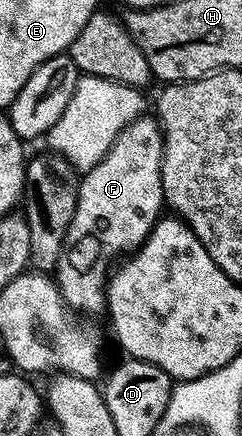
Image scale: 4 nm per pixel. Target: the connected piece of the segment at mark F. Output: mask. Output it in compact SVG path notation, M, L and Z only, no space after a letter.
M142 117L131 121L131 125L123 128L106 155L92 169L80 176L77 184L75 217L67 229L63 253L59 257L55 272L55 282L61 294L61 300L65 302L65 306L70 311L74 313L82 311L85 315L97 315L100 311L102 314L106 310L111 268L126 253L136 252L140 248L152 231L154 223L162 214L165 203L165 194L161 184L162 153L163 140L161 140L160 123L157 122L156 118Z

